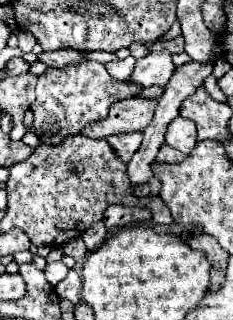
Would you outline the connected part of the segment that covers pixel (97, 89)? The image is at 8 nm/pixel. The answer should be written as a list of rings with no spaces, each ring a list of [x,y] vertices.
[[[97,61],[79,63],[75,67],[67,67],[67,71],[55,71],[47,69],[37,83],[37,99],[31,105],[31,111],[35,115],[33,131],[39,137],[41,143],[59,145],[63,139],[81,133],[87,125],[101,121],[109,115],[109,107],[121,99],[133,97],[137,91],[141,91],[139,83],[131,81],[117,81],[111,79],[105,65]]]

